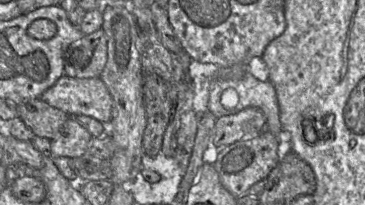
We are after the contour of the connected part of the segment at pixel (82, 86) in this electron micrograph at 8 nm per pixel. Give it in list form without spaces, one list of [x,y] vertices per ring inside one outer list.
[[[62,75],[40,99],[67,115],[86,115],[100,122],[110,121],[113,100],[99,77],[73,78]]]

